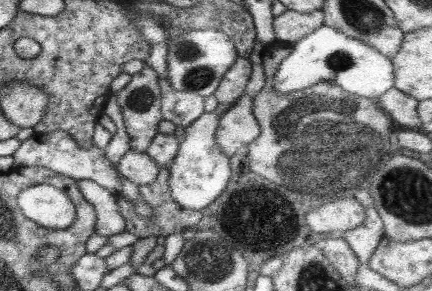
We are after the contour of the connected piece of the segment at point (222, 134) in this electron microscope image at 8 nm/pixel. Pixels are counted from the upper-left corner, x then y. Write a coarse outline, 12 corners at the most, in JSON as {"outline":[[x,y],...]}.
{"outline":[[263,45],[247,57],[252,73],[219,119],[216,141],[229,157],[260,133],[253,99],[267,82]]}

